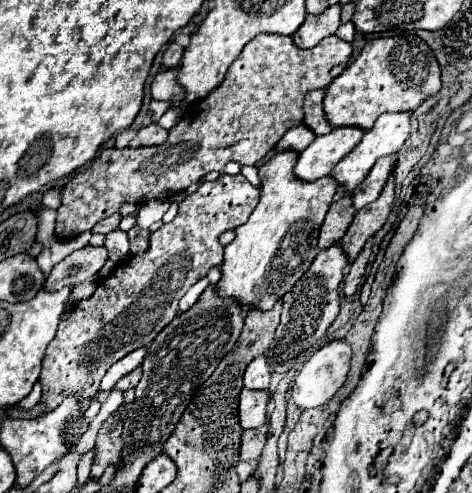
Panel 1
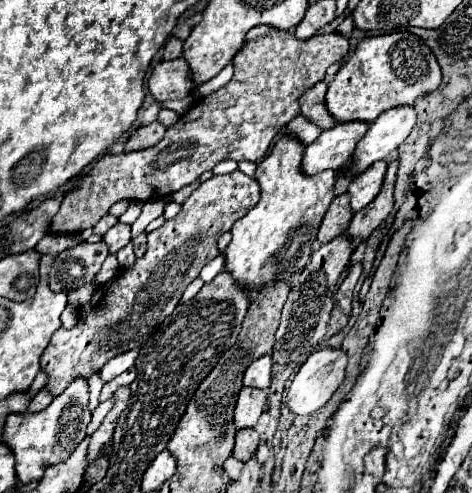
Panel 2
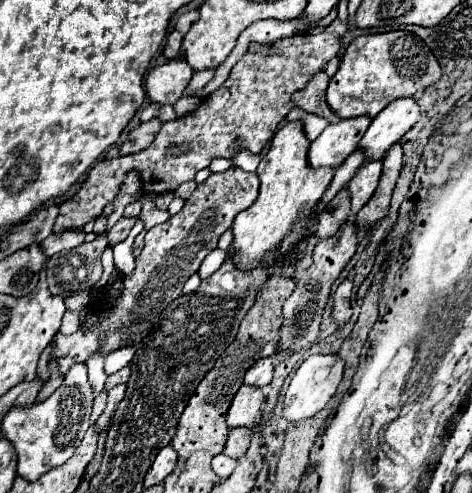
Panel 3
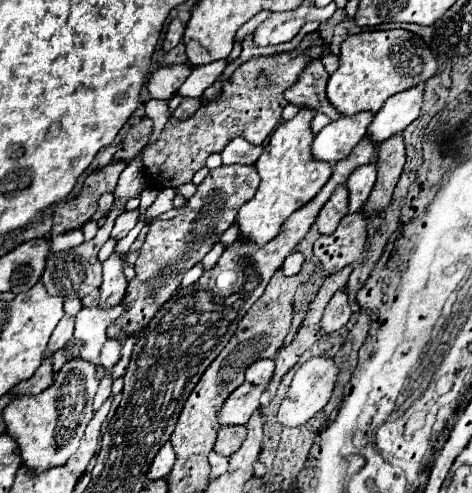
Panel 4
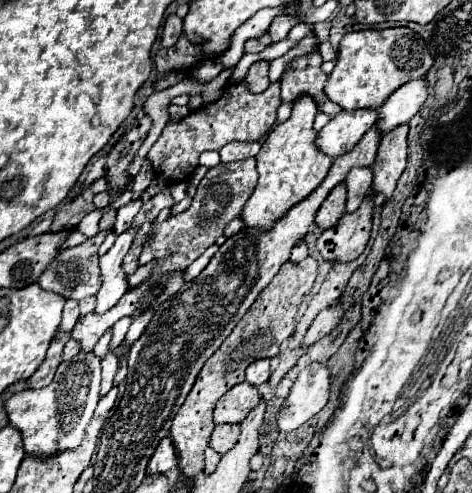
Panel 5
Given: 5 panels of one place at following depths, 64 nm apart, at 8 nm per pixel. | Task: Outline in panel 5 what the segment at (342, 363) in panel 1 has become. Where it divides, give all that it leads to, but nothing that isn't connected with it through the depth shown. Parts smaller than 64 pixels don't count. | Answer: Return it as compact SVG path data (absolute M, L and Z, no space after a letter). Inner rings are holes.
M322 362L308 364L296 378L278 412L280 432L292 432L318 414L330 398L330 370Z

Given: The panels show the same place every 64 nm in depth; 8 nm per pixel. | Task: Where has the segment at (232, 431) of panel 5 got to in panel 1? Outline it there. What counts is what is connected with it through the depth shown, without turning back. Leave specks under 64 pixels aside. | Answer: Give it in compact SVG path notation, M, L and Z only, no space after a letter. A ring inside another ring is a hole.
M244 430L244 440L240 446L240 458L256 462L262 454L262 448L266 444L266 432L264 430Z

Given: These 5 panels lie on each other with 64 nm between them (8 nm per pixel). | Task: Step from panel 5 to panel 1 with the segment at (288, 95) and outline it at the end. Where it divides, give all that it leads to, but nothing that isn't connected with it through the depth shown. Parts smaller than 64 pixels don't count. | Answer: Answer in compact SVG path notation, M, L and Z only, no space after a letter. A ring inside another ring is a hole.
M316 90L310 92L304 98L304 124L316 134L328 134L332 130L332 126L326 122L324 112L322 112L322 98L324 98L324 90Z

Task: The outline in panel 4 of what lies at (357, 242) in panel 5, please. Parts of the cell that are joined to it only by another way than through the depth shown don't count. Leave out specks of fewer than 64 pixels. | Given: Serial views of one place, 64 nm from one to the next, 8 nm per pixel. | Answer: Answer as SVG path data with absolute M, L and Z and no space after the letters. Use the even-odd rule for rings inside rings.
M356 214L344 216L332 236L320 236L314 244L314 256L322 266L322 278L340 272L360 258L366 244L366 220Z

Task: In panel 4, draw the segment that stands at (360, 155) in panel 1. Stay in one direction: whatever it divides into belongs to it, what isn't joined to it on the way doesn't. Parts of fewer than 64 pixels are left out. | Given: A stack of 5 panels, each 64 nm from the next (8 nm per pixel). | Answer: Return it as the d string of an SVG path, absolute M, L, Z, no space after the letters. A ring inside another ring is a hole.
M410 88L408 92L392 96L374 116L366 136L376 146L386 142L388 138L400 134L420 116L420 106L422 106L422 88Z

